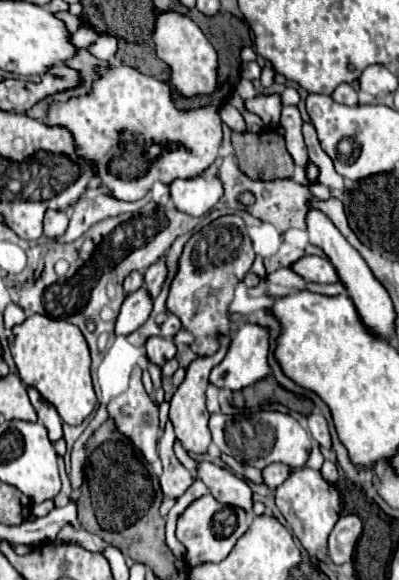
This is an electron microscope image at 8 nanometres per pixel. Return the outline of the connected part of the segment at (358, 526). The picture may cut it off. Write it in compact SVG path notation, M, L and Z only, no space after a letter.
M354 514L340 516L340 520L336 522L336 526L332 528L332 532L328 536L328 556L334 564L352 560L354 544L358 540L360 532L362 532L362 522L358 516L354 516Z

